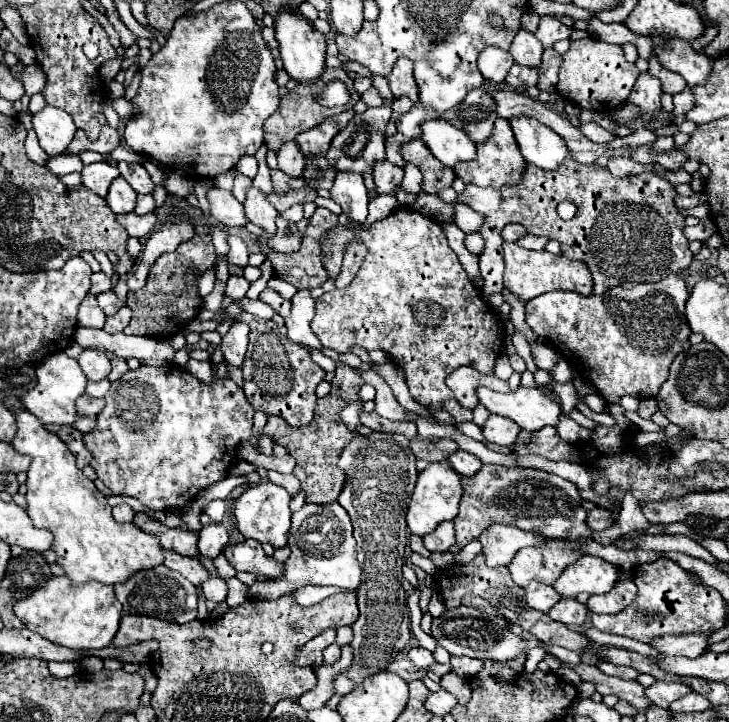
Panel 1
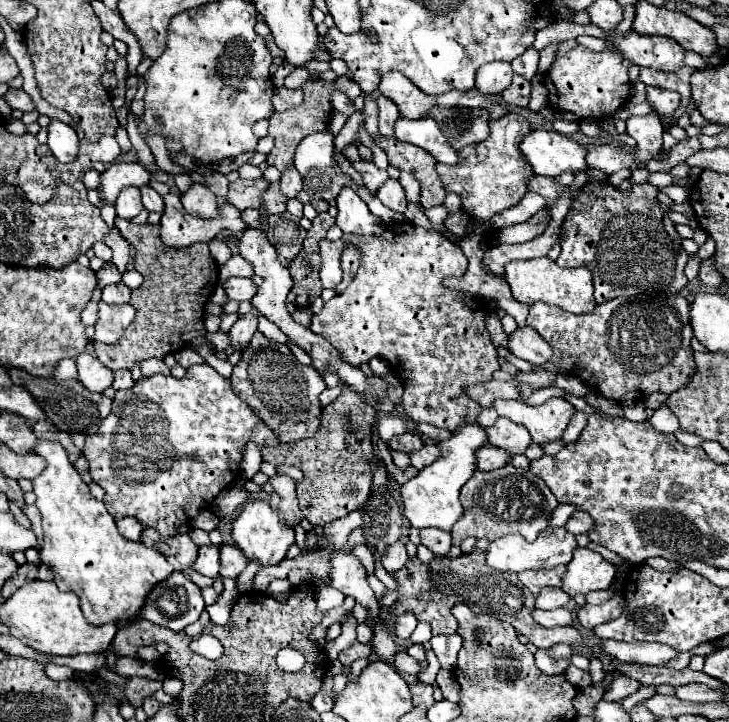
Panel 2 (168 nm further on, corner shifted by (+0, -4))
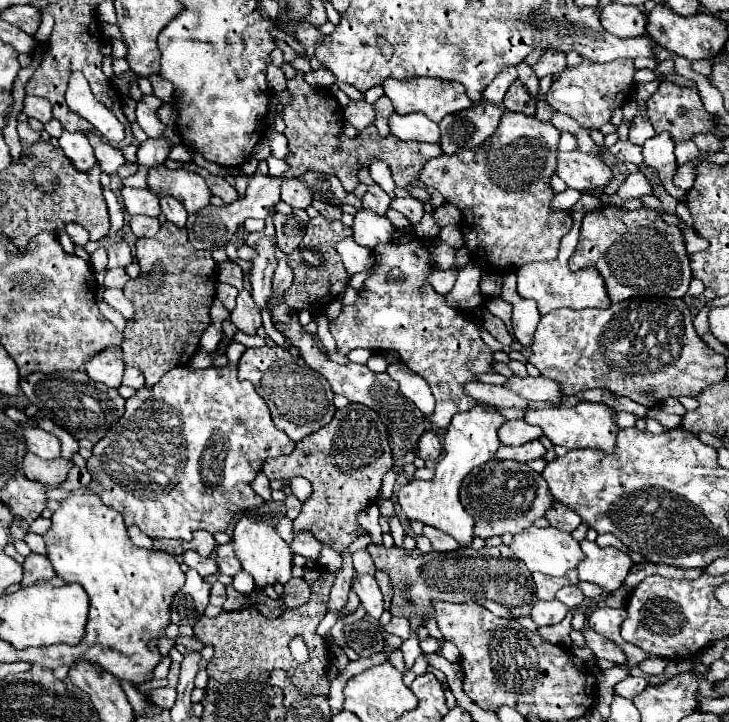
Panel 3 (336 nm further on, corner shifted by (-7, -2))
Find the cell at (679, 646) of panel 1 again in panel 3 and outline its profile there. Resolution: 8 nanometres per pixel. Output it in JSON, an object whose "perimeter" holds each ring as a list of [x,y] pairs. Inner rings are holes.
{"perimeter":[[[583,630],[587,648],[593,650],[595,658],[607,658],[615,664],[623,664],[625,662],[625,652],[621,652],[621,648],[617,648],[617,644],[613,644],[609,638],[597,634],[595,630]]]}

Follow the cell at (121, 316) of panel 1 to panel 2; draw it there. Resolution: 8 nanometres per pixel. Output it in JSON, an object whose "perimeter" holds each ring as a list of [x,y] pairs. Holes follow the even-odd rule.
{"perimeter":[[[100,302],[100,320],[96,324],[94,342],[114,344],[124,334],[126,326],[134,320],[136,310],[130,304],[106,304]]]}

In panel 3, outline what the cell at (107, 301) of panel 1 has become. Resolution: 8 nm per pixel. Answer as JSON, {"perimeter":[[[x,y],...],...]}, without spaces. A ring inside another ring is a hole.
{"perimeter":[[[115,268],[115,270],[107,270],[107,276],[105,276],[105,282],[103,286],[105,288],[125,288],[125,284],[129,282],[129,274],[125,272],[125,268]]]}

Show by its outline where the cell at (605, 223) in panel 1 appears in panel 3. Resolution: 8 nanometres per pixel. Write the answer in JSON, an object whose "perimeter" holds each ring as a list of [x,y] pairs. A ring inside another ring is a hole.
{"perimeter":[[[601,206],[587,212],[581,224],[579,244],[569,258],[571,270],[597,268],[605,280],[611,302],[635,296],[683,298],[689,290],[691,266],[685,250],[685,236],[677,226],[669,226],[659,212],[649,208],[623,210]]]}

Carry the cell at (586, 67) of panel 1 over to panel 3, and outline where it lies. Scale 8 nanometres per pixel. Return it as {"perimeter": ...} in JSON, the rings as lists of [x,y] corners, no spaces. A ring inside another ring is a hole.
{"perimeter":[[[583,58],[579,66],[567,66],[559,78],[553,80],[547,100],[557,112],[571,116],[583,128],[599,128],[611,120],[611,112],[615,108],[621,108],[631,98],[629,94],[633,90],[633,72],[633,60],[613,60],[599,64]]]}

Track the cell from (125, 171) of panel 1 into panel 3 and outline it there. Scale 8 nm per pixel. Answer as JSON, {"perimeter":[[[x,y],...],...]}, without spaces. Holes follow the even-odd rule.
{"perimeter":[[[159,196],[159,202],[161,202],[161,212],[169,222],[173,222],[175,226],[185,226],[187,210],[179,200],[173,200],[171,196]]]}

